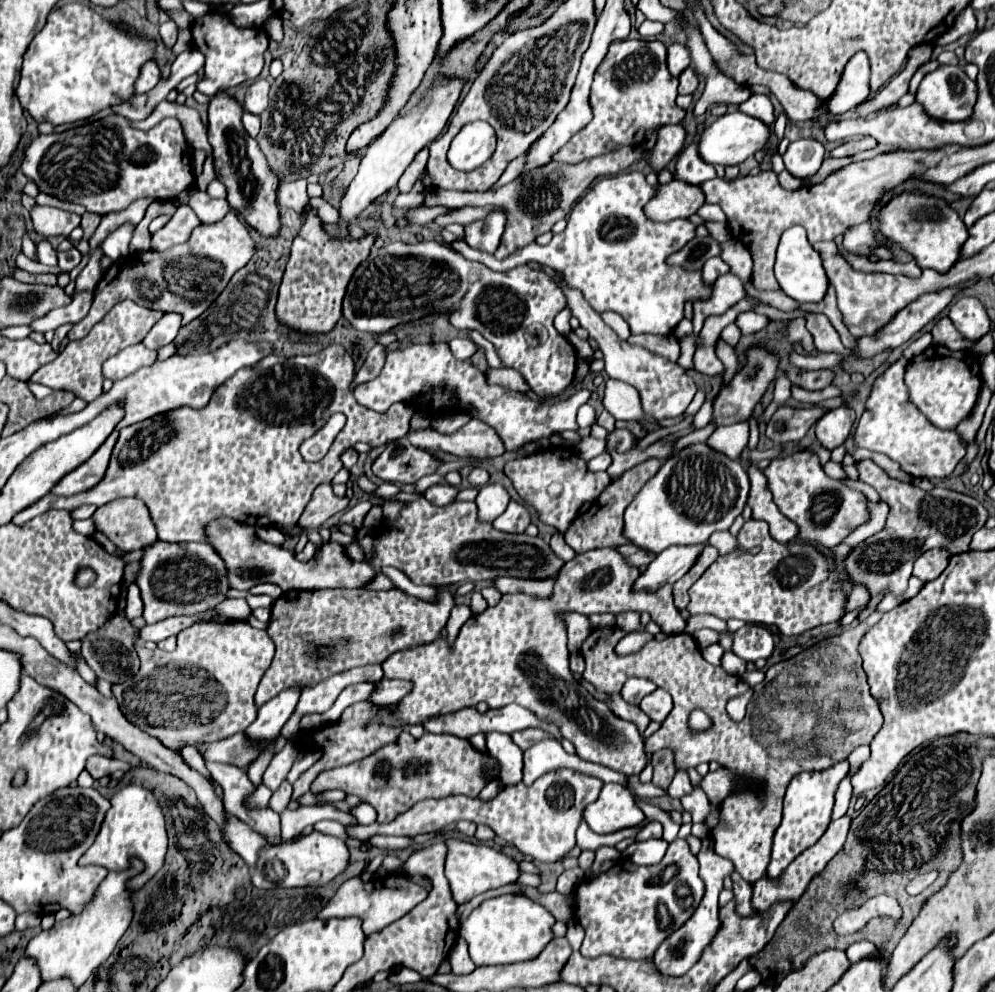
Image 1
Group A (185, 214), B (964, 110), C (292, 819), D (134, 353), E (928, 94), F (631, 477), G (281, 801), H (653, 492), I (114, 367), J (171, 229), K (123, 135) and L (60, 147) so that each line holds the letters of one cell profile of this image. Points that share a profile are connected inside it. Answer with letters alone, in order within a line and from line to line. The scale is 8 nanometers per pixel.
A J
B E
C
D I
F
G
H
K L

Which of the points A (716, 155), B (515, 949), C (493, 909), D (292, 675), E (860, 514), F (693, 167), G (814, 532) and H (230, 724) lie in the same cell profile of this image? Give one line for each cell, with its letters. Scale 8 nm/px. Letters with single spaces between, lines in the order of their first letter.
A
B C
D
E G
F
H

